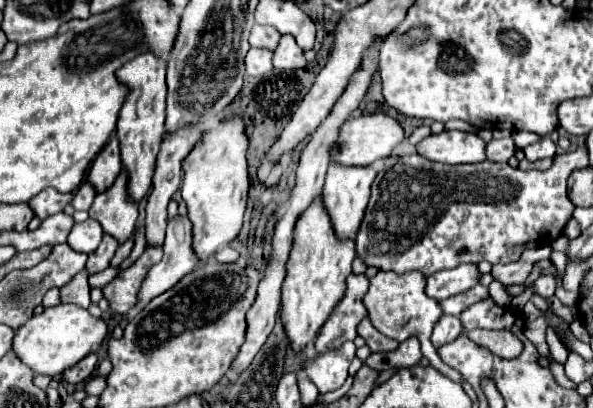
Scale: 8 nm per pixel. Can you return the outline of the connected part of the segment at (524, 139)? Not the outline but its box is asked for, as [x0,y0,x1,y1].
[512,131,541,148]

